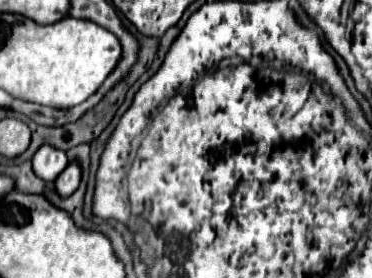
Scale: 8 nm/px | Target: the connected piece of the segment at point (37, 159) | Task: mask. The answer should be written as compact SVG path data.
M49 144L41 146L35 152L33 160L31 160L31 166L33 166L35 176L39 176L45 182L53 182L67 168L67 164L69 162L67 162L65 152L63 150L57 150L57 148L49 146Z

